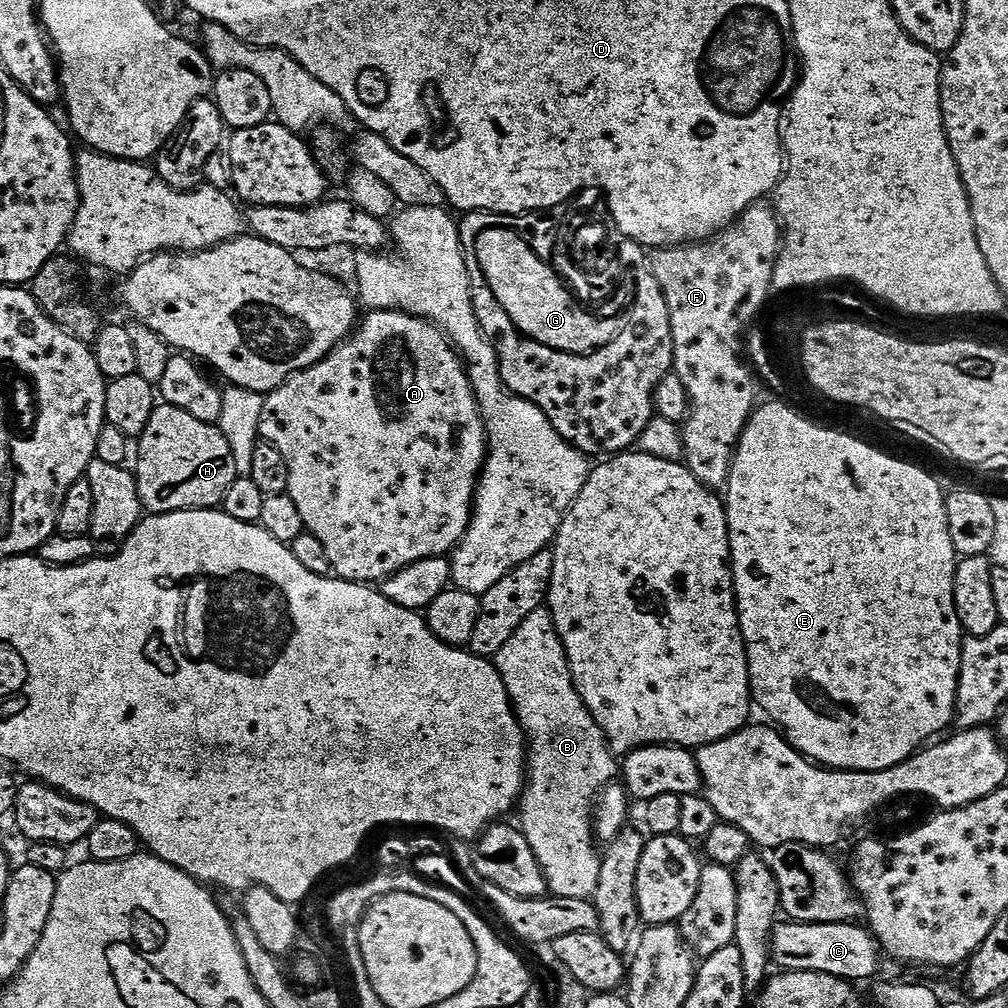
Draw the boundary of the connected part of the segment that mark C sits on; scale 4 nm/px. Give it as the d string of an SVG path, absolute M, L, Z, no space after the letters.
M780 922L772 929L770 960L777 969L790 972L821 972L839 980L868 980L880 968L882 949L867 927L856 922L798 924Z

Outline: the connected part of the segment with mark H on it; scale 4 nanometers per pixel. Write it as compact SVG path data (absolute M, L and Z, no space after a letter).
M161 403L154 414L150 414L150 422L146 422L146 430L138 437L138 444L140 449L134 452L134 475L140 503L149 513L186 512L193 508L212 510L223 505L226 490L230 490L237 474L230 442L226 442L217 425L198 422L198 418L186 414L186 410Z

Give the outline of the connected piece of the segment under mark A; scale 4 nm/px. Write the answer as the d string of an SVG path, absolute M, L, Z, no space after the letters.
M372 310L367 315L365 320L363 317L359 321L358 330L353 331L325 360L296 372L285 384L264 396L260 439L273 444L282 453L282 458L286 458L286 466L290 469L290 486L286 495L294 498L294 506L298 506L302 514L305 529L322 542L326 555L330 557L333 573L339 579L372 586L414 562L422 562L432 556L447 557L460 543L472 521L476 485L484 471L488 450L488 433L484 431L484 420L480 417L480 407L468 380L467 367L445 333L435 324L411 316L409 312Z

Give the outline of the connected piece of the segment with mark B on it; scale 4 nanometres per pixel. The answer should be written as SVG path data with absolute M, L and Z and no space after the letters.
M547 607L534 610L534 614L530 614L530 618L526 618L518 630L514 630L510 642L498 650L494 663L526 737L525 786L518 804L518 812L522 814L520 829L534 850L553 895L593 899L598 888L598 875L601 874L601 855L594 844L593 808L598 795L619 775L620 766L604 731L592 719L574 686L564 643L556 632L554 618Z

